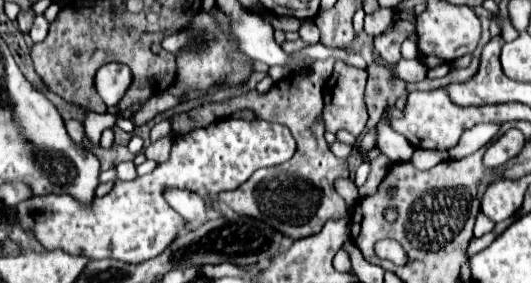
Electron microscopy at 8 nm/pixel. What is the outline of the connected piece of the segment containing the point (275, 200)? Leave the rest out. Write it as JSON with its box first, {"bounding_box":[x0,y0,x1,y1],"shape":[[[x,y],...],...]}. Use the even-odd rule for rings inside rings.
{"bounding_box":[168,58,350,240],"shape":[[[334,58],[314,60],[314,70],[310,74],[290,74],[286,80],[276,82],[266,94],[258,90],[250,90],[238,98],[214,104],[202,104],[190,112],[172,114],[168,120],[172,124],[172,132],[176,138],[188,134],[188,130],[196,130],[216,122],[216,118],[226,118],[238,110],[252,110],[256,118],[264,118],[268,122],[278,122],[290,128],[292,136],[296,138],[296,154],[278,166],[256,170],[244,184],[236,190],[228,190],[218,194],[218,200],[224,202],[238,214],[258,218],[274,230],[282,230],[292,240],[300,240],[304,236],[312,236],[322,230],[328,218],[344,218],[350,216],[350,206],[340,198],[334,190],[334,180],[338,176],[348,176],[346,160],[336,158],[328,142],[324,140],[324,126],[322,126],[322,86],[324,80],[332,74]]]}

